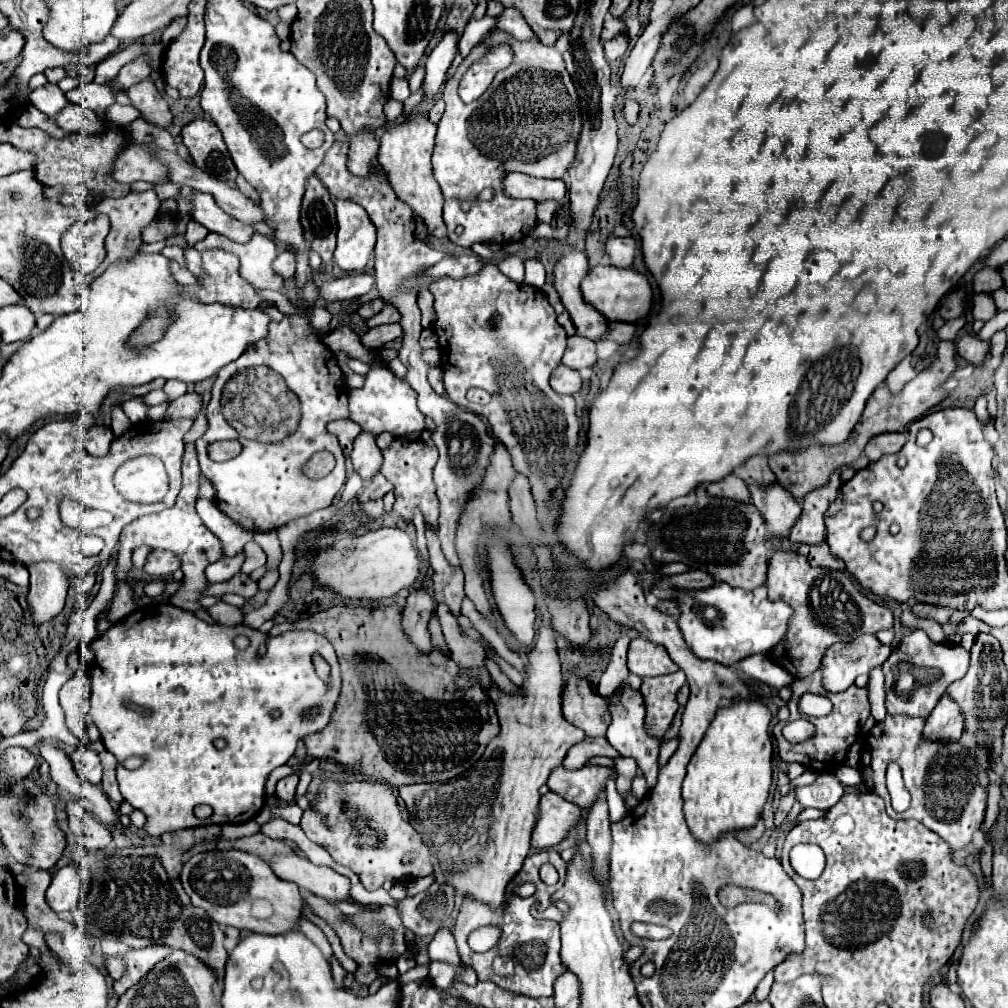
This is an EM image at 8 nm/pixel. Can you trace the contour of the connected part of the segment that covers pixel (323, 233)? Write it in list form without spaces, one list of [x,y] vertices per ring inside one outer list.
[[[315,175],[307,181],[307,191],[301,207],[301,225],[311,249],[319,253],[323,263],[329,263],[333,259],[337,235],[335,205],[327,187]]]

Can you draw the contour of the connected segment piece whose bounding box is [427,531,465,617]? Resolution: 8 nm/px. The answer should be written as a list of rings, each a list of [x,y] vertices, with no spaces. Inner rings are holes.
[[[427,531],[429,541],[429,555],[431,555],[431,569],[433,569],[433,599],[435,603],[445,603],[449,611],[459,617],[461,615],[461,601],[465,597],[463,593],[463,575],[461,569],[455,569],[447,563],[439,539],[435,533]]]

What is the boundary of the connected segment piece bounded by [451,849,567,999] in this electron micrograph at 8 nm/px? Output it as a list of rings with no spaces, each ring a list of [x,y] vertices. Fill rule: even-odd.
[[[547,849],[547,851],[537,851],[533,855],[529,855],[523,863],[523,869],[519,871],[519,875],[511,881],[511,887],[507,887],[507,911],[505,915],[497,915],[493,911],[489,911],[489,907],[485,903],[477,903],[477,901],[471,901],[471,899],[465,899],[461,909],[459,909],[459,917],[455,921],[455,927],[451,929],[453,935],[455,935],[455,941],[457,941],[457,949],[459,949],[459,955],[461,955],[461,961],[471,965],[479,977],[479,981],[493,981],[497,983],[499,987],[503,989],[509,989],[513,993],[523,993],[523,995],[529,995],[529,997],[551,997],[553,995],[553,983],[555,979],[565,973],[565,967],[561,963],[561,957],[559,957],[559,949],[561,949],[561,939],[559,939],[559,925],[557,921],[545,921],[545,919],[535,919],[531,915],[531,907],[535,903],[543,907],[547,907],[547,899],[551,899],[553,891],[557,887],[563,885],[565,881],[565,875],[567,875],[567,863],[561,859],[561,855],[555,851],[555,849]],[[543,863],[551,863],[557,873],[559,873],[559,883],[555,887],[547,887],[541,879],[539,879],[539,867]],[[523,883],[533,883],[535,885],[535,893],[527,899],[515,895],[515,887],[523,885]],[[475,923],[491,923],[491,925],[497,925],[501,927],[501,937],[497,941],[495,947],[491,947],[487,953],[475,953],[469,945],[467,945],[467,937],[469,933],[473,931],[473,925]],[[523,947],[523,953],[513,953],[513,951],[519,951]],[[497,957],[503,959],[503,965],[507,965],[507,957],[511,957],[511,973],[509,977],[499,977],[495,973],[495,967],[493,963],[497,961]]]

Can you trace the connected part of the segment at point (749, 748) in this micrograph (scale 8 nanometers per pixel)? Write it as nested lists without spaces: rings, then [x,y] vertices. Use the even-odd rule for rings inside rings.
[[[743,701],[731,707],[725,707],[713,719],[707,735],[703,737],[701,745],[697,747],[695,755],[687,765],[687,777],[683,781],[683,811],[693,831],[693,837],[703,843],[715,843],[721,839],[723,833],[733,833],[741,829],[753,827],[767,803],[769,787],[771,787],[771,755],[773,755],[773,741],[771,741],[771,713],[759,701]]]

